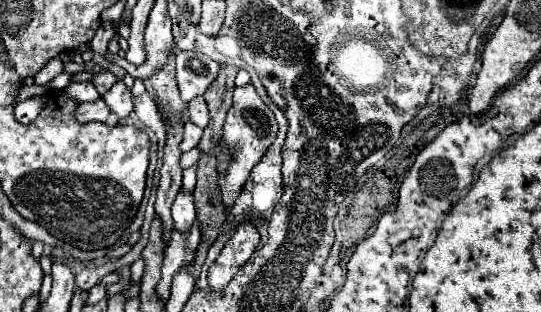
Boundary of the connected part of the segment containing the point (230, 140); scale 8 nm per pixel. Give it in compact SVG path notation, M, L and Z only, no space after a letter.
M248 84L242 88L234 88L234 104L228 110L222 138L214 148L216 160L220 158L224 148L230 152L228 170L224 170L224 174L218 172L218 194L222 198L226 212L232 208L232 202L236 202L236 198L240 196L240 190L244 190L244 182L248 180L248 172L252 172L252 166L256 166L256 162L260 162L260 158L266 154L268 146L272 146L272 142L276 140L276 132L278 132L276 118L272 114L272 110L260 100L254 86Z

